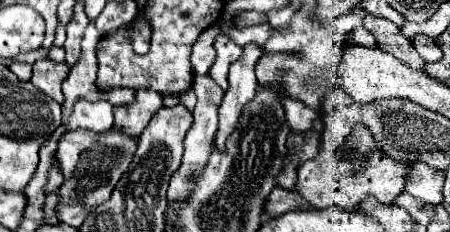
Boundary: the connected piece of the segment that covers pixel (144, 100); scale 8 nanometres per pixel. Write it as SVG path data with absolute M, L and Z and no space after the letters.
M138 90L134 104L114 108L112 130L122 130L122 134L136 140L142 134L142 130L148 126L150 118L162 106L164 106L162 96L158 92L154 92L154 90Z

